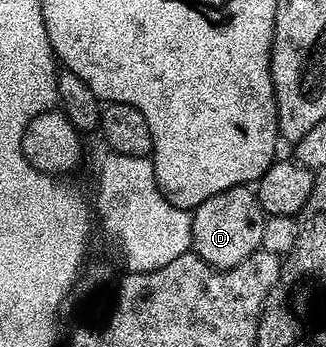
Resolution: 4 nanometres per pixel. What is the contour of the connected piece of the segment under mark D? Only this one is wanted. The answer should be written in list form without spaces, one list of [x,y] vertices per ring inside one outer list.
[[[236,185],[227,191],[219,191],[219,195],[211,195],[199,206],[192,210],[193,214],[193,247],[192,252],[201,257],[207,264],[216,269],[230,269],[243,259],[247,259],[252,253],[261,248],[263,239],[263,227],[265,226],[266,213],[261,209],[257,202],[257,194],[248,185]]]

